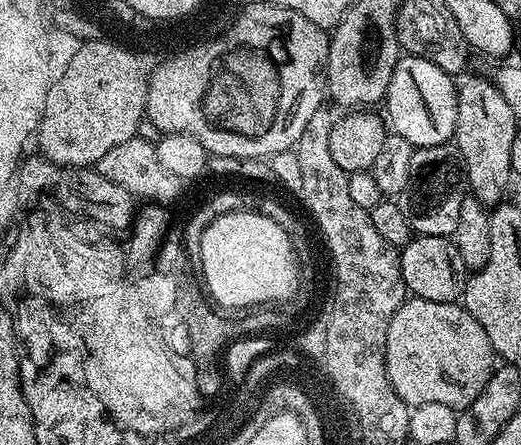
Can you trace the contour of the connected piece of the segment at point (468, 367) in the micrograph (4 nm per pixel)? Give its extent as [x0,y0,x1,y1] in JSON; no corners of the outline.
[385,295,497,411]

